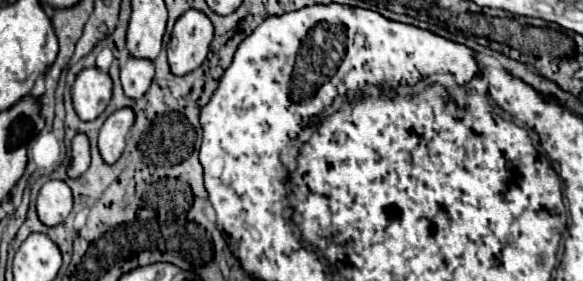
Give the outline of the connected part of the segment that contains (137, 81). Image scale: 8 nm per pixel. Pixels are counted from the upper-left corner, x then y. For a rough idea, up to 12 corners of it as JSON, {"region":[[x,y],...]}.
{"region":[[129,56],[121,84],[129,98],[141,98],[151,86],[151,60]]}

